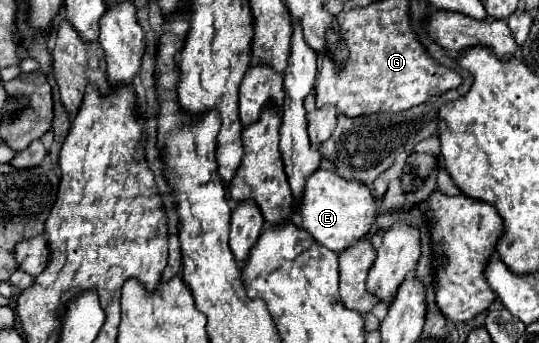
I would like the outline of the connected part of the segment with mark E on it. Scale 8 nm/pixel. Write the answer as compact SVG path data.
M315 170L305 180L305 190L301 196L301 202L293 206L295 220L299 222L299 228L307 230L321 246L339 252L347 248L357 238L365 236L377 216L375 200L367 186L363 186L357 180L345 180L341 176L335 176L327 170Z

